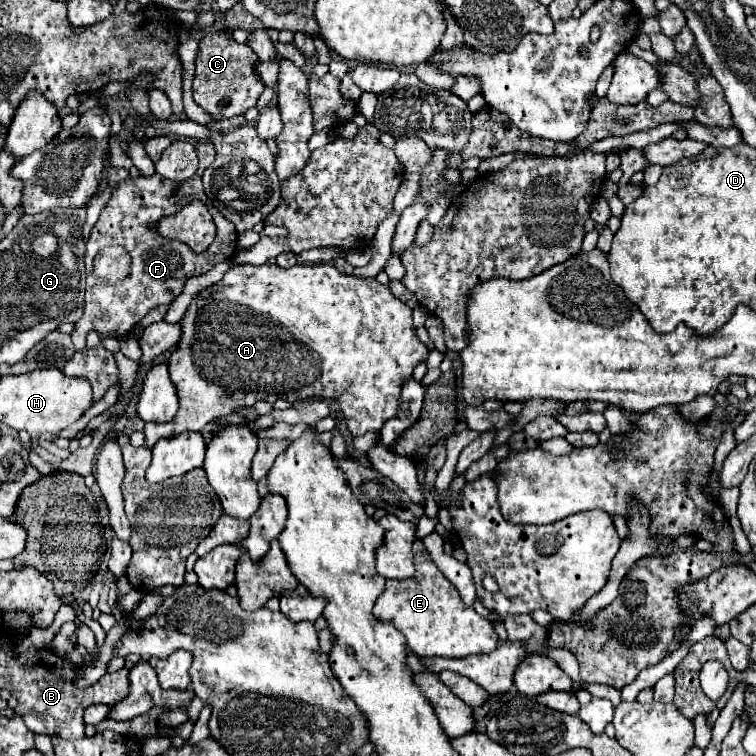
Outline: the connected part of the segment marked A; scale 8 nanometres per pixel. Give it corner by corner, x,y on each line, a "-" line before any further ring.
234,265
228,269
228,273
212,287
204,289
202,293
198,293
186,315
182,317
182,339
178,343
178,349
174,351
174,355
170,357
168,369
170,369
170,377
178,389
180,395
180,411
178,415
170,421
170,423
148,423
144,427
144,437
146,437
146,447
152,449
160,439
172,439
184,431
200,431
208,421
216,419
216,417
224,417
230,415
232,411
236,411
238,407
246,407
246,405
254,405
256,401
264,399
274,403
276,399
284,399
284,401
300,401
300,399
308,399
308,397
318,397
318,399
336,399
340,401
342,407
342,415
348,423
350,433
356,435
364,435
368,431
380,431
382,423
388,421
390,417
396,415
396,411
400,409
400,385
404,385
404,379
412,377
412,371
418,363
428,359
428,347
416,339
416,331
412,325
412,309
402,303
398,297
392,295
392,291
378,283
374,277
354,277
354,275
344,275
340,273
336,267
332,265
294,265
290,269
280,269
278,265

